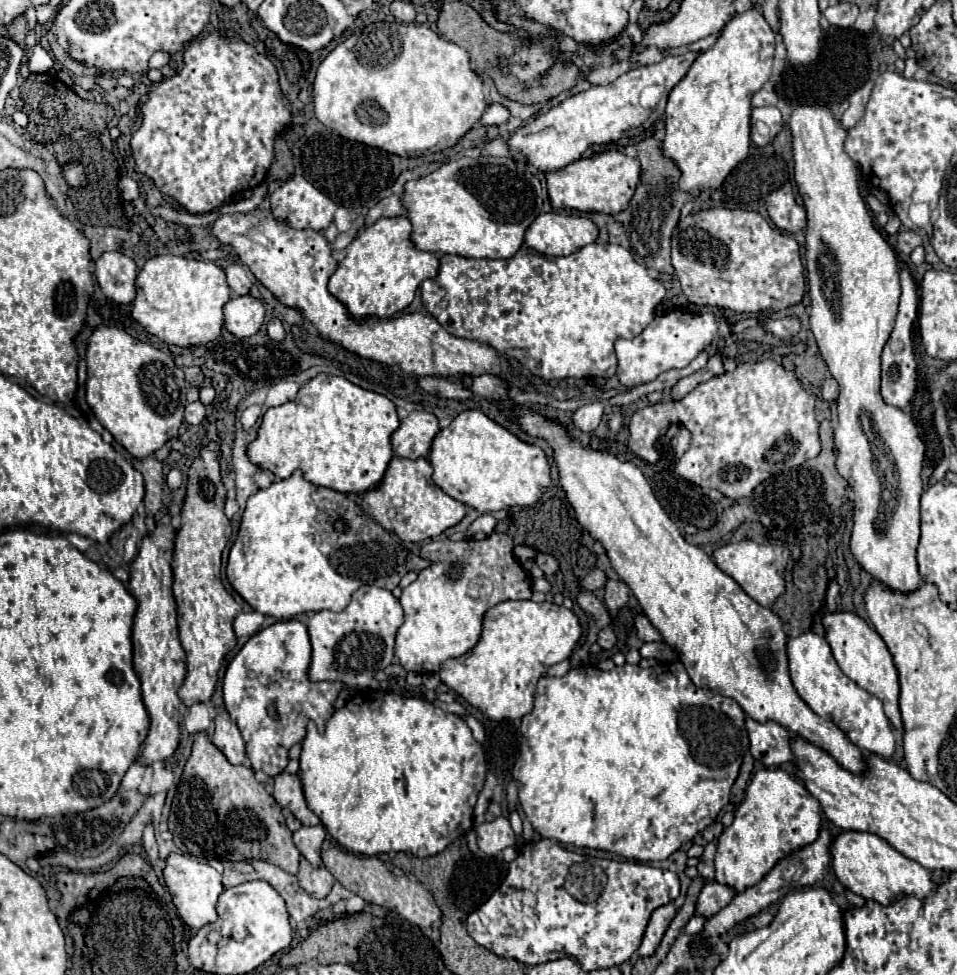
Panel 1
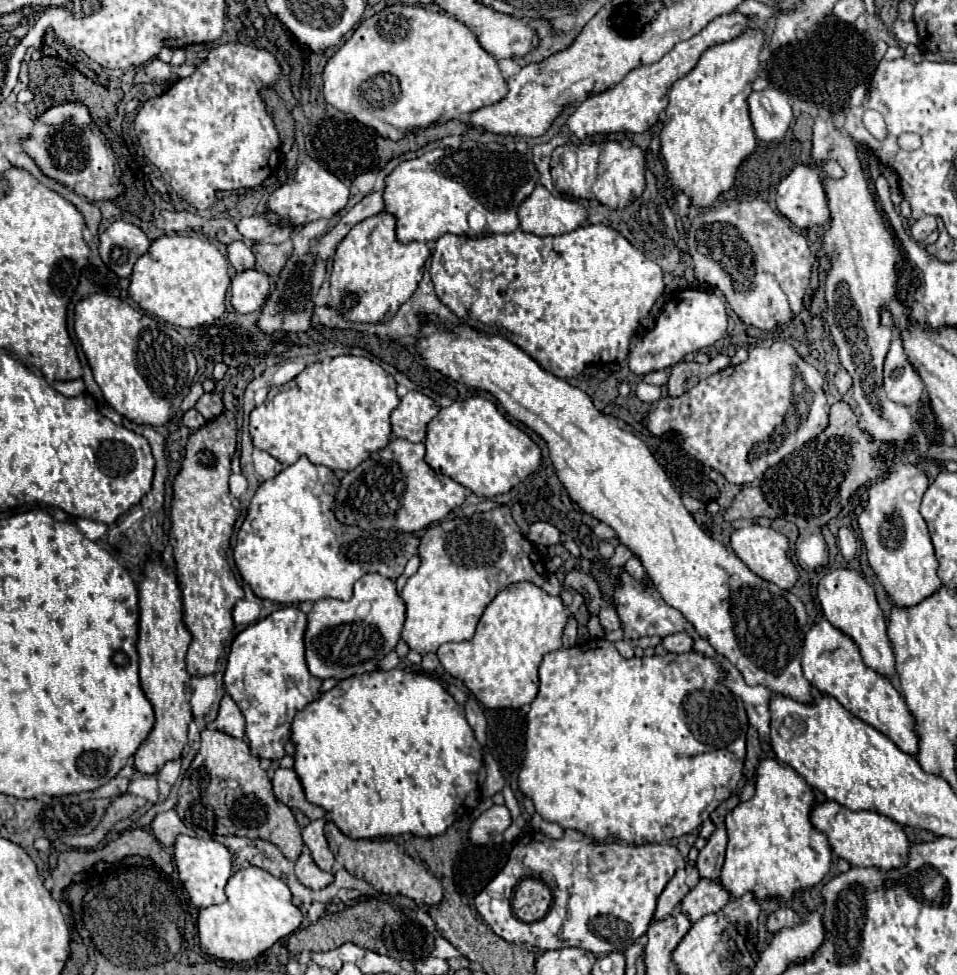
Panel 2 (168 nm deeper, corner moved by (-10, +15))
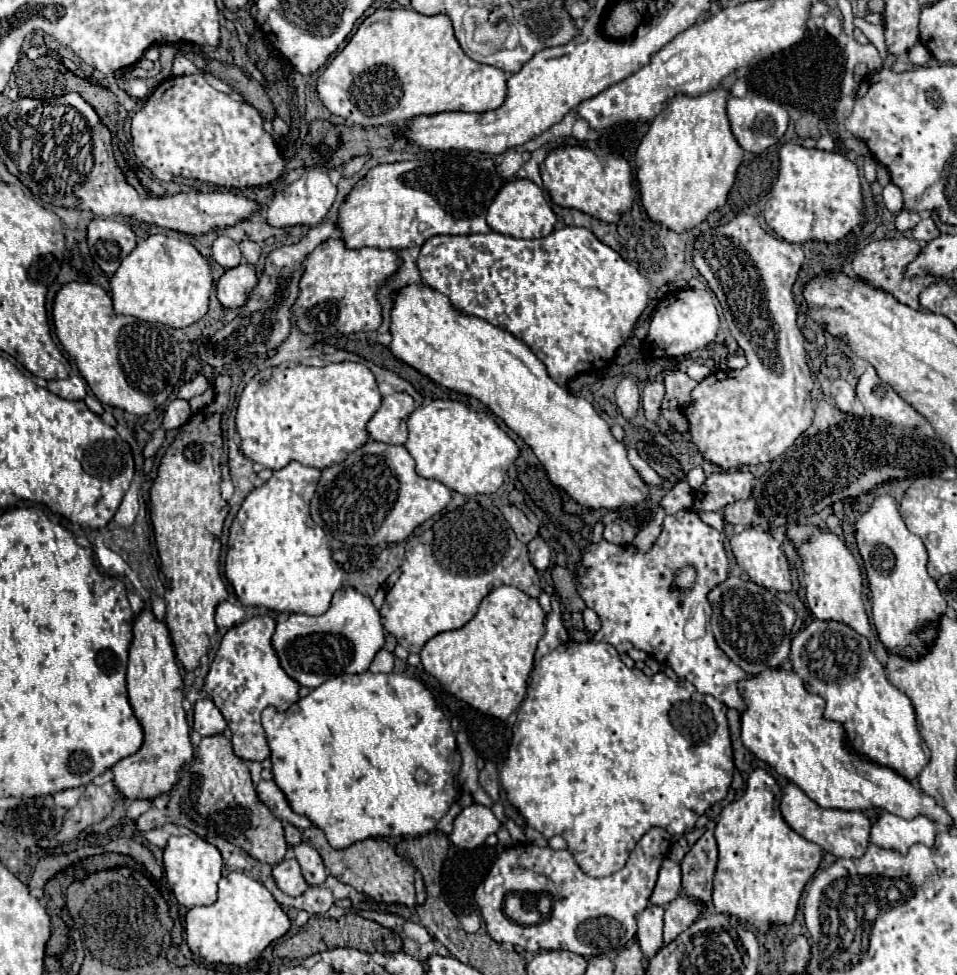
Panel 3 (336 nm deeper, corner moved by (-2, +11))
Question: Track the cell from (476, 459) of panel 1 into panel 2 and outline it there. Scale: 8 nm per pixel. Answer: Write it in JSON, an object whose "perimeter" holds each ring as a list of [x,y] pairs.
{"perimeter":[[[481,396],[457,400],[427,424],[425,436],[425,462],[455,482],[469,488],[475,496],[493,498],[509,492],[519,480],[539,470],[539,446],[515,424],[511,424],[497,406]]]}

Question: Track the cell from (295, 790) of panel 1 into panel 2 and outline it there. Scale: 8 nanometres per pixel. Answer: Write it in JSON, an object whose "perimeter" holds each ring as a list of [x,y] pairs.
{"perimeter":[[[277,768],[275,776],[271,780],[273,784],[273,792],[275,796],[289,806],[291,810],[301,810],[309,820],[319,820],[325,816],[325,810],[319,806],[313,806],[305,800],[301,782],[297,778],[297,774],[293,770],[285,770],[285,768]]]}

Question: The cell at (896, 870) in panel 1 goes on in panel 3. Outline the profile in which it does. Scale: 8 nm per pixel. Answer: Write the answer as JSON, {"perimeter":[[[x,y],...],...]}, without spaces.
{"perimeter":[[[787,784],[781,798],[781,814],[785,822],[805,840],[821,846],[825,852],[831,852],[835,858],[861,858],[869,846],[871,822],[859,810],[825,810],[815,800],[807,798],[803,790],[795,784]]]}

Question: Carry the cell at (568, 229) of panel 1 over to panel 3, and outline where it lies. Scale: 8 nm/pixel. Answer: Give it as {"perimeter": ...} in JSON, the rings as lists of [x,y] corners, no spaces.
{"perimeter":[[[513,180],[513,182],[505,184],[505,188],[501,188],[501,192],[495,196],[493,204],[489,206],[487,224],[491,226],[491,230],[501,232],[505,236],[531,240],[531,238],[549,236],[557,226],[557,214],[547,204],[547,200],[537,184],[533,184],[531,180]]]}

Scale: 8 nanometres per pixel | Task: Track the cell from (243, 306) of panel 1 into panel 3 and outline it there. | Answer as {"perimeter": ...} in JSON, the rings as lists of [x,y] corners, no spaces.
{"perimeter":[[[239,264],[227,270],[217,282],[217,298],[225,308],[241,308],[257,284],[257,276],[251,266]]]}

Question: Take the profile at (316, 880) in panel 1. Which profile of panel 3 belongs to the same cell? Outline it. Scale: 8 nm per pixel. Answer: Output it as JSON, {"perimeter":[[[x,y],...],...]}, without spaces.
{"perimeter":[[[283,860],[281,864],[277,864],[273,868],[273,878],[275,878],[277,886],[289,896],[299,896],[309,886],[303,878],[303,872],[301,872],[297,860]]]}

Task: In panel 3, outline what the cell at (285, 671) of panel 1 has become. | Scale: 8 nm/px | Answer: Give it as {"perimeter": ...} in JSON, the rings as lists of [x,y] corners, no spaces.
{"perimeter":[[[255,616],[233,626],[223,636],[217,656],[205,678],[205,692],[213,698],[213,702],[225,716],[233,734],[233,750],[243,760],[263,762],[271,754],[267,734],[261,726],[261,712],[267,706],[275,706],[279,712],[285,712],[299,700],[301,686],[281,668],[279,656],[273,648],[275,626],[277,622],[271,616]]]}

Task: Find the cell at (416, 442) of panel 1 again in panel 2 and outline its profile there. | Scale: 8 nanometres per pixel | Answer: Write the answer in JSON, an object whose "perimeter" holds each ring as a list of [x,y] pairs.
{"perimeter":[[[407,392],[399,406],[391,412],[393,436],[405,438],[409,442],[423,442],[425,428],[431,418],[435,418],[439,406],[421,392]]]}

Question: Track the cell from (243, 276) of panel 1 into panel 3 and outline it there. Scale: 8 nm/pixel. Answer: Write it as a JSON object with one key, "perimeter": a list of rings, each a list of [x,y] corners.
{"perimeter":[[[219,236],[213,242],[213,258],[215,258],[215,262],[219,266],[229,270],[229,268],[239,266],[239,262],[241,262],[241,250],[239,250],[239,246],[231,238]]]}

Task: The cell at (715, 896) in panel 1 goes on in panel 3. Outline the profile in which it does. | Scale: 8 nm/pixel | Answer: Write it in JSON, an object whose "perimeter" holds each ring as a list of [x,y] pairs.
{"perimeter":[[[679,894],[673,902],[669,902],[669,908],[665,908],[665,944],[685,932],[701,914],[703,906],[685,894]]]}

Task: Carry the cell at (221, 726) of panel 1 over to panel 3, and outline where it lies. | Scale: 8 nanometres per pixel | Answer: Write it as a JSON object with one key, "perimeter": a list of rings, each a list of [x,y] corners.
{"perimeter":[[[211,698],[199,700],[195,704],[193,730],[197,730],[201,736],[215,736],[215,734],[223,734],[227,730],[227,722]]]}

